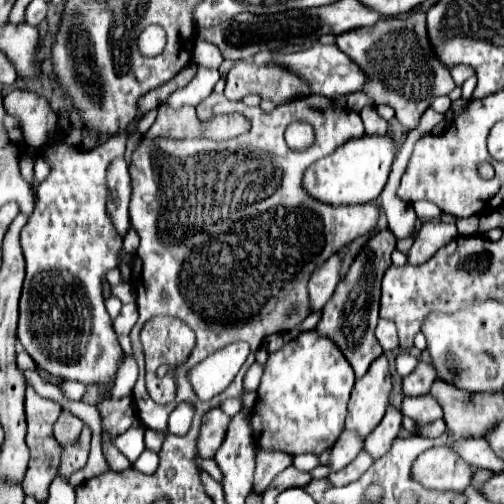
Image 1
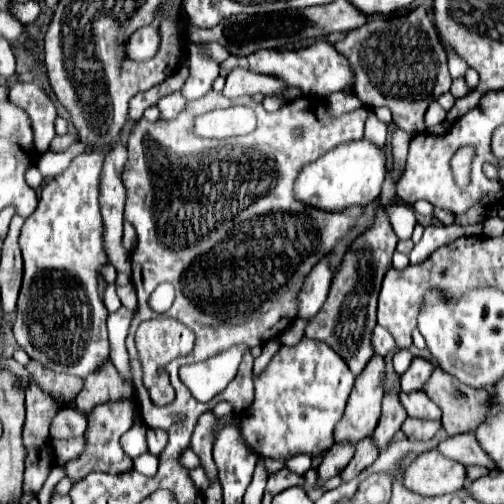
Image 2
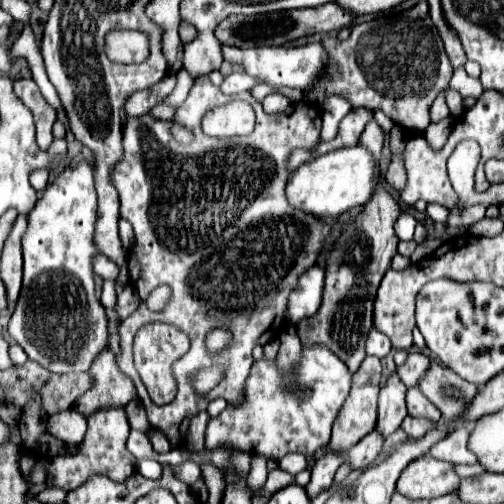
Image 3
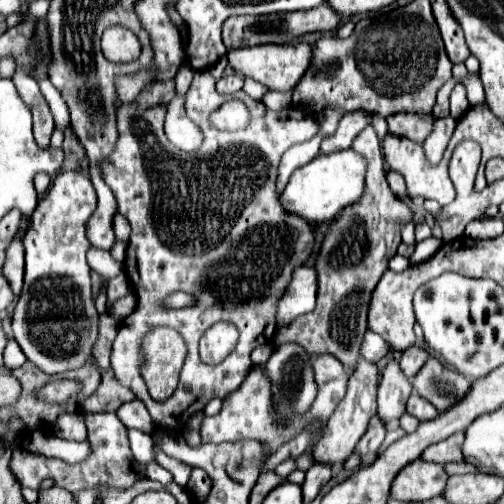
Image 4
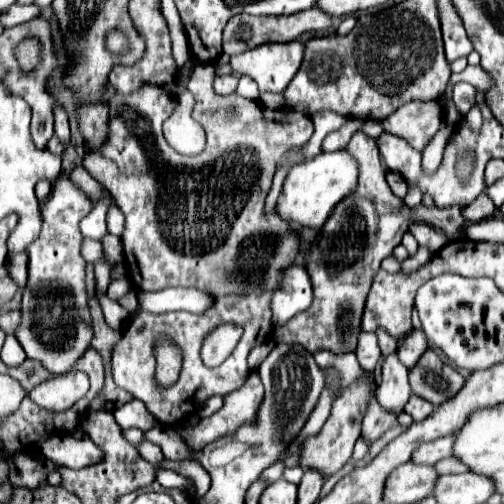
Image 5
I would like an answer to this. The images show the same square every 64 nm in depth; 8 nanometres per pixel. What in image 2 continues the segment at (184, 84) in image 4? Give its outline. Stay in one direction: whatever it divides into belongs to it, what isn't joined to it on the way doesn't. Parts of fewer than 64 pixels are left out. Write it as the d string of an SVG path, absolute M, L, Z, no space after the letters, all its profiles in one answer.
M176 90L174 94L168 94L166 98L162 98L158 102L158 108L162 112L162 120L176 118L180 114L180 110L184 110L184 106L186 106L186 98L182 96L180 90Z

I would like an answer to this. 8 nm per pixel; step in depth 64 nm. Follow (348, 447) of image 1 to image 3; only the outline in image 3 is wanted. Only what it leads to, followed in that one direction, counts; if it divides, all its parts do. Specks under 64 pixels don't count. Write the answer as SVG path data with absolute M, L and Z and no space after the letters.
M324 454L316 460L310 470L310 482L306 484L308 498L316 498L324 488L328 488L334 480L338 466L344 462L344 454Z

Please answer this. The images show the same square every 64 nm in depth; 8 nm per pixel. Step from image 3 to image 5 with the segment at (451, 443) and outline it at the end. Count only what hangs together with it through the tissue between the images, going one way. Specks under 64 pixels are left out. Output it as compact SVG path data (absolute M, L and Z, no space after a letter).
M444 436L438 440L432 440L428 444L420 444L420 448L416 448L416 452L412 454L412 462L414 464L424 464L424 466L432 466L442 458L452 456L452 436Z

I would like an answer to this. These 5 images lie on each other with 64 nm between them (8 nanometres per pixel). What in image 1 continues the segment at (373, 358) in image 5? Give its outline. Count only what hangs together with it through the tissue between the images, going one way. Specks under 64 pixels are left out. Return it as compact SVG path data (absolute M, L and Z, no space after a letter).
M380 320L376 328L376 340L380 342L382 350L398 350L398 336L396 336L396 326L390 320Z

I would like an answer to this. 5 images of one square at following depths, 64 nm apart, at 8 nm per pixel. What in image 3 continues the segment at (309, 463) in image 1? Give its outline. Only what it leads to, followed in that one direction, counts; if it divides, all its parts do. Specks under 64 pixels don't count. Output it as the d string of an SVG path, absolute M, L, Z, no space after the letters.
M292 452L292 456L284 456L284 458L278 462L278 466L280 466L284 472L288 472L288 474L298 474L298 472L306 470L306 458L300 456L298 452Z

